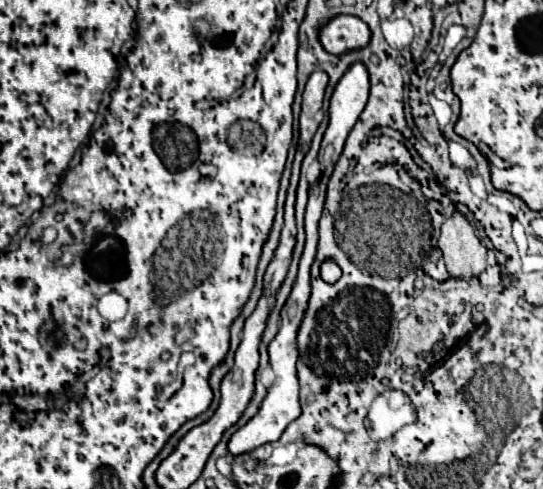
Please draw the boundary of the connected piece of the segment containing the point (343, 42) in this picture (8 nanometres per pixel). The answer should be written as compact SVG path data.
M335 16L329 24L321 28L321 44L329 54L347 54L351 50L361 50L369 44L371 30L357 16Z

